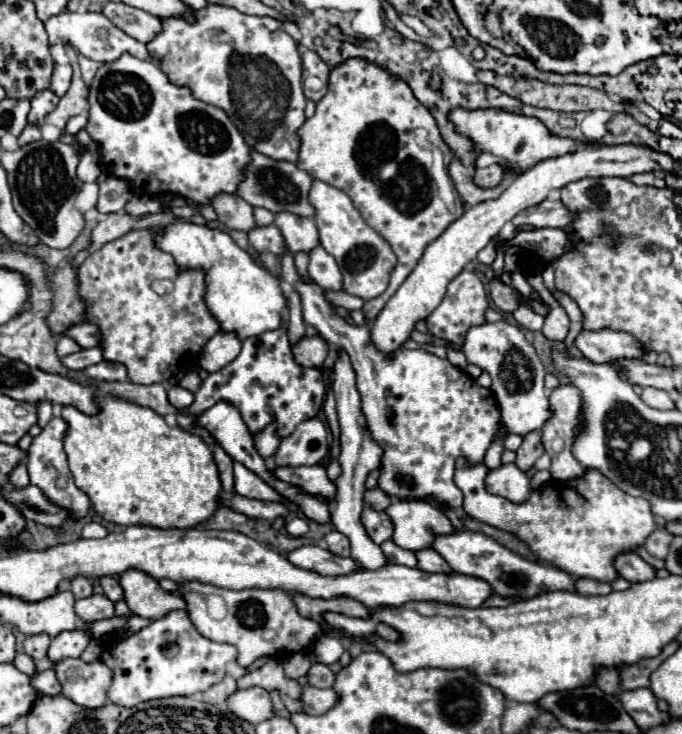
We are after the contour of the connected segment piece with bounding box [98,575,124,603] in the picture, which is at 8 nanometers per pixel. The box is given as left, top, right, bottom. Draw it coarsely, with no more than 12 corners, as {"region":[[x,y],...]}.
{"region":[[102,577],[98,583],[110,601],[124,597],[116,577]]}

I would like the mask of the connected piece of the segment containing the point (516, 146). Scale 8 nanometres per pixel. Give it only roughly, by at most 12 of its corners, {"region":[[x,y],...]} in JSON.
{"region":[[454,109],[450,121],[476,151],[516,173],[572,153],[534,117]]}

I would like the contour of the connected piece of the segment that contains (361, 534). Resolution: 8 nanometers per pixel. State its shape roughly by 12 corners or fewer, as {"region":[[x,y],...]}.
{"region":[[344,349],[334,363],[342,475],[334,527],[364,569],[386,555],[362,527],[366,477],[382,463],[362,415],[356,371]]}

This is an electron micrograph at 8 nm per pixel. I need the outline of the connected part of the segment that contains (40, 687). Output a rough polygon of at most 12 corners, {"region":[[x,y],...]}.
{"region":[[52,669],[36,671],[30,685],[42,695],[60,695]]}

